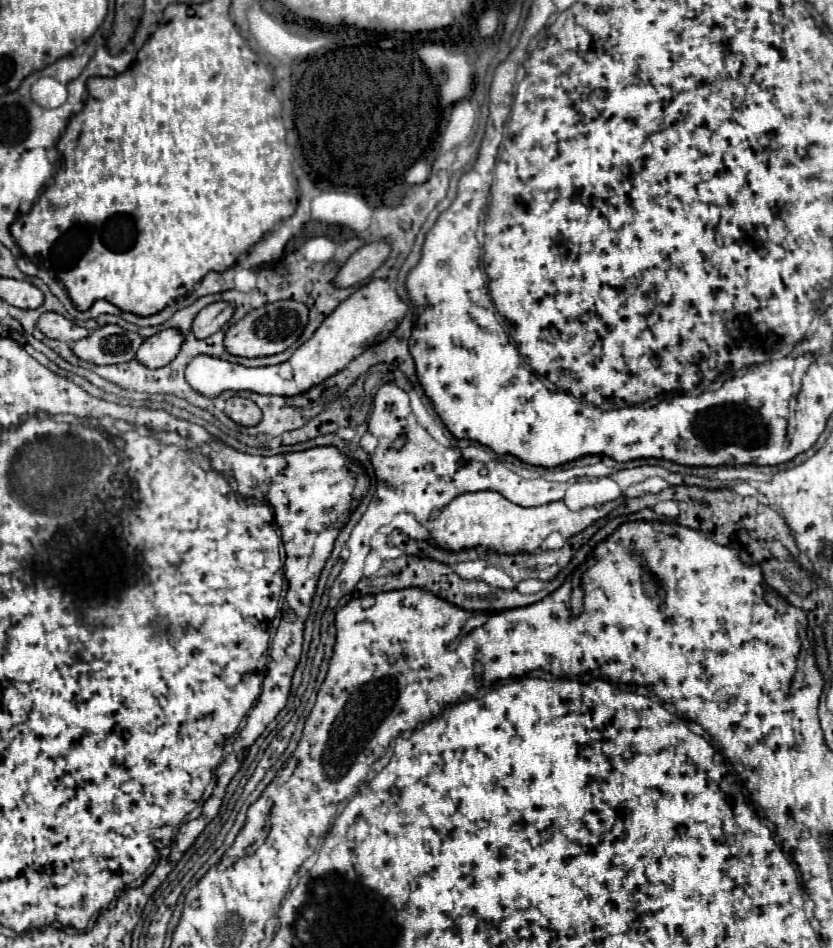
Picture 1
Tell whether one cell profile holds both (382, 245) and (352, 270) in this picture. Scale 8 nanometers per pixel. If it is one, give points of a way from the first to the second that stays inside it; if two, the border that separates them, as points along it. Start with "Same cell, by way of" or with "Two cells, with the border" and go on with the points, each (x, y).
Same cell, by way of (371, 259)

